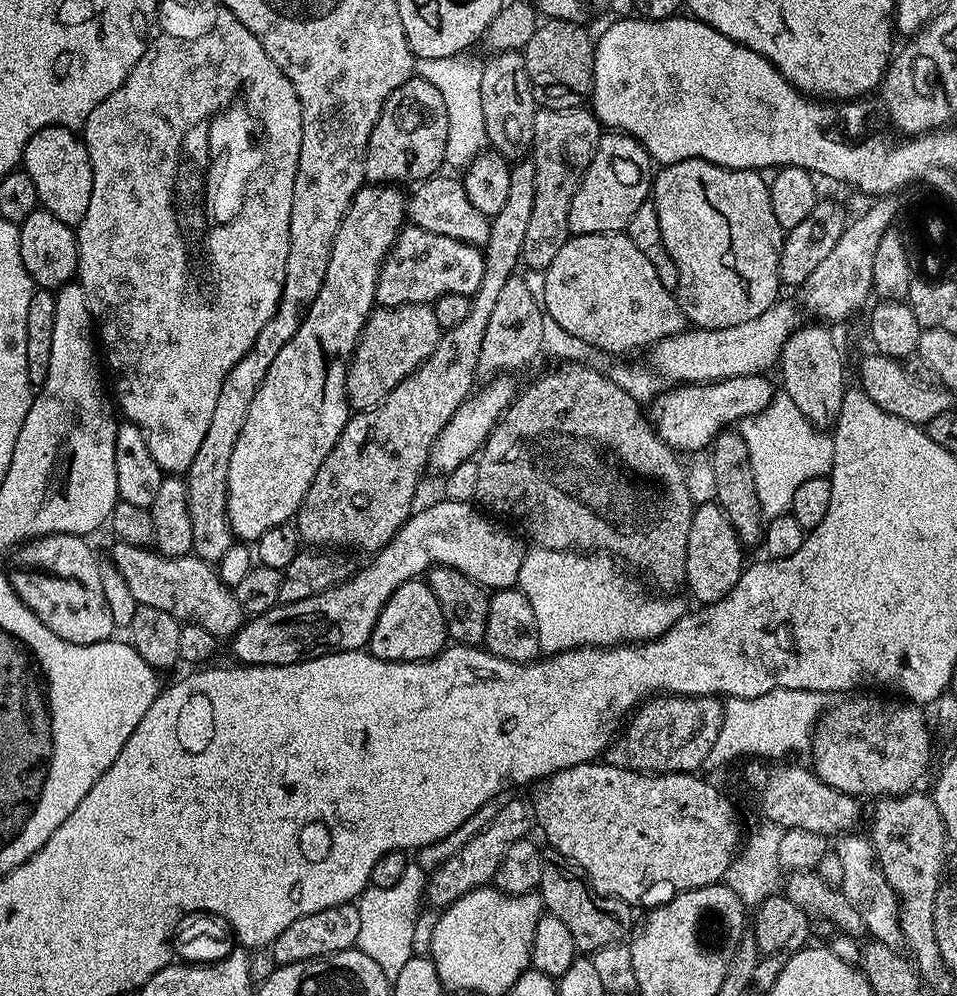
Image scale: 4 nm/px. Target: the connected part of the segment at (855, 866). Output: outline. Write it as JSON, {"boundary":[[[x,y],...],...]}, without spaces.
{"boundary":[[[841,834],[835,837],[834,850],[842,865],[842,882],[838,886],[841,892],[850,898],[850,906],[858,910],[867,935],[874,940],[881,940],[891,946],[901,943],[900,935],[900,902],[896,899],[896,891],[886,882],[884,869],[876,861],[876,852],[872,848],[871,839],[867,835]]]}

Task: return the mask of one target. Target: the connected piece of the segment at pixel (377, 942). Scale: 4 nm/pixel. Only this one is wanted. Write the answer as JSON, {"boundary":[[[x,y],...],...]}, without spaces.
{"boundary":[[[410,862],[406,866],[402,878],[398,878],[398,882],[394,882],[394,886],[385,888],[369,886],[358,897],[358,907],[362,914],[362,930],[358,930],[356,947],[360,951],[370,954],[370,958],[374,958],[374,962],[378,962],[378,966],[382,966],[382,970],[389,978],[396,976],[398,970],[402,970],[402,966],[406,966],[406,962],[414,955],[415,948],[412,947],[416,944],[416,915],[420,912],[420,900],[422,904],[425,892],[426,873],[415,862]]]}

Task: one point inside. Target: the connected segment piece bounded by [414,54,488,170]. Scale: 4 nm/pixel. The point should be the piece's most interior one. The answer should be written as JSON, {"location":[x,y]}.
{"location":[457,78]}

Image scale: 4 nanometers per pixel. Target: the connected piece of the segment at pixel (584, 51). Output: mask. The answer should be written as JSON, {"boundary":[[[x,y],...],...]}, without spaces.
{"boundary":[[[545,19],[522,49],[532,93],[540,108],[579,108],[591,97],[596,46],[586,29],[570,22]]]}

